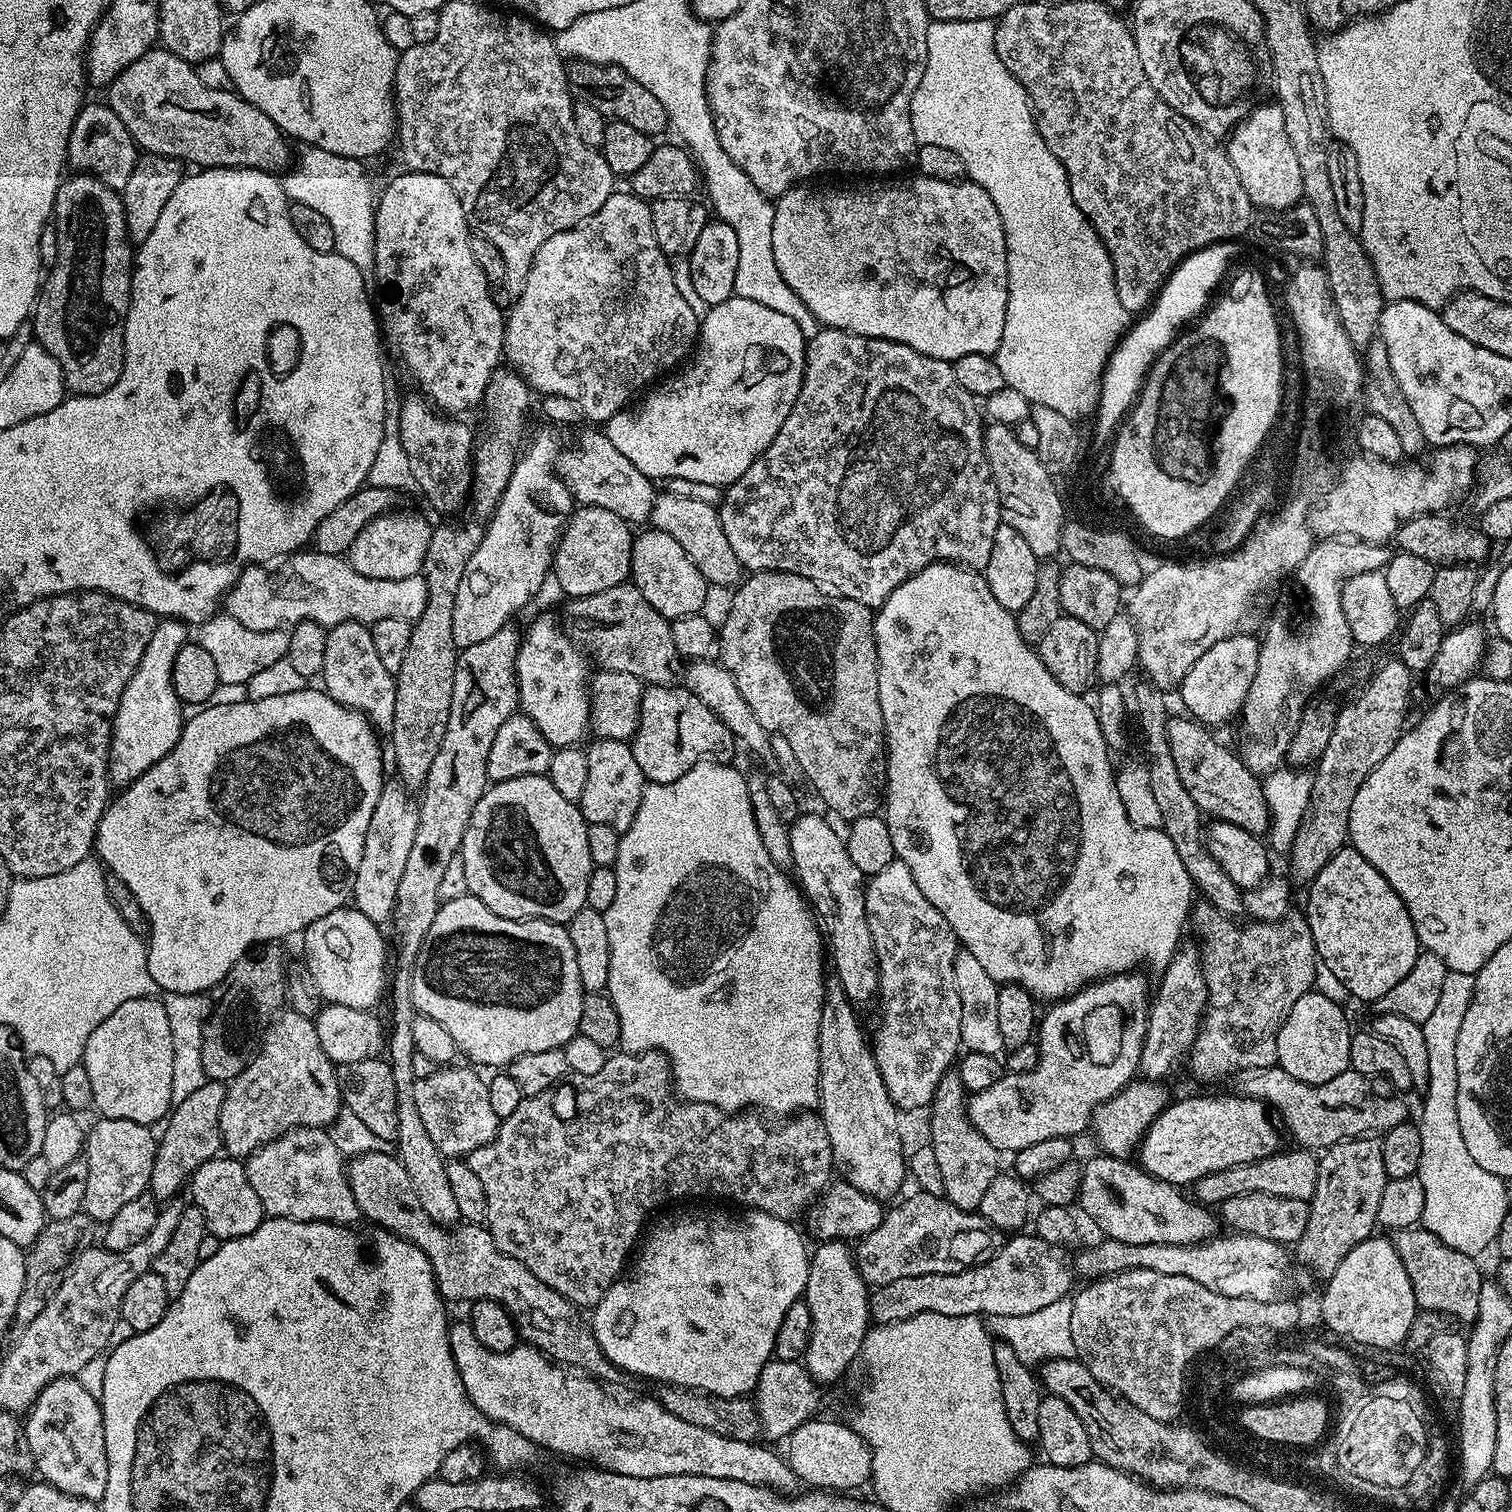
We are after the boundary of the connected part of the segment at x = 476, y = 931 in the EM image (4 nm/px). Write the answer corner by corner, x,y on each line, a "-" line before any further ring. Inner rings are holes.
461,894
452,900
441,903
434,917
434,922
427,931
425,941
422,942
417,954
417,961
413,966
412,996
415,1011
421,1016
434,1018
438,1026
443,1026
454,1038
457,1053
461,1057
469,1056
471,1063
485,1064
491,1070
500,1070
512,1064
514,1058
522,1058
522,1054
538,1054
538,1050
550,1050
551,1048
563,1048
580,1031
580,1019
582,1018
582,1002
586,993
582,982
578,978
578,958
574,958
574,946
570,943
570,934
563,924
556,924
553,920
511,920
502,918
490,910
479,898
471,894

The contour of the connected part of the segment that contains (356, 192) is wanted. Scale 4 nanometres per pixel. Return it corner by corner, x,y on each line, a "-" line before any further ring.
311,146
303,151
291,171
283,177
284,193
291,203
318,210
318,214
334,226
335,251
354,262
364,277
371,277
376,271
376,210
372,184
364,173
365,165
359,160
347,160
345,156

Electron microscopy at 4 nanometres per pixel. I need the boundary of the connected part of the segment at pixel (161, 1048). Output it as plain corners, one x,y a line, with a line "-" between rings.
143,996
142,998
134,998
130,1002
122,1002
122,1006
118,1006
118,1010
114,1010
114,1014
110,1014
110,1018
106,1018
106,1022
102,1022
102,1026
98,1026
98,1030
94,1030
94,1034
90,1034
90,1038
86,1042
82,1065
90,1078
90,1087
93,1091
92,1104
100,1111
101,1117
122,1118
149,1126
155,1125
155,1120
161,1119
160,1121
163,1121
173,1107
170,1082
174,1082
174,1038
170,1034
170,1018
166,1018
163,999

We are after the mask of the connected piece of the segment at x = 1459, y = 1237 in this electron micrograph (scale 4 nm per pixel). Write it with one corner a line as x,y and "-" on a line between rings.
1448,972
1446,982
1442,982
1442,994
1438,998
1435,1009
1426,1018
1423,1030
1426,1040
1427,1057
1430,1062
1429,1086
1422,1094
1424,1105
1420,1108
1418,1127
1422,1134
1422,1162
1419,1177
1422,1191
1426,1194
1426,1206
1422,1206
1420,1224
1430,1234
1434,1234
1441,1244
1450,1246
1462,1254
1473,1258
1479,1257
1484,1247
1491,1245
1498,1234
1498,1226
1510,1214
1508,1208
1508,1192
1505,1181
1499,1176
1490,1174
1490,1170
1482,1170
1478,1162
1466,1150
1466,1141
1462,1138
1462,1126
1458,1126
1458,1030
1462,1026
1462,1018
1466,1018
1466,1010
1470,1010
1470,1002
1474,998
1476,977
1473,974

